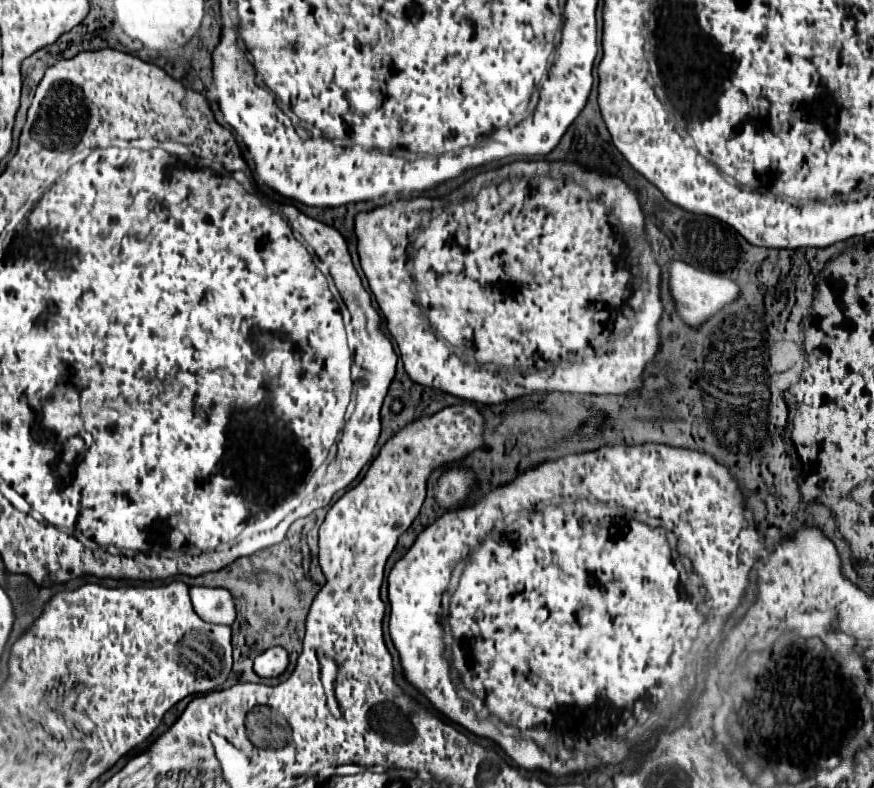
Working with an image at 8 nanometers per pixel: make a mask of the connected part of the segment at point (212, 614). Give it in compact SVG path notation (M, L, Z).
M194 586L190 590L190 598L192 598L194 610L200 614L204 622L230 626L236 620L234 600L226 588Z

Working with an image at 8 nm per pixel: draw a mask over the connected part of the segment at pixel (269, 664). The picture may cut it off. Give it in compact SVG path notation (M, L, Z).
M280 646L262 652L254 660L254 672L262 678L278 678L280 674L286 672L286 668L288 668L288 652Z

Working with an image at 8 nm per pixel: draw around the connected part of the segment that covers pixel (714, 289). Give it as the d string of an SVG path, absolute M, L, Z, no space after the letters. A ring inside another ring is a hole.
M686 262L670 264L670 290L676 300L680 316L686 320L686 324L690 324L694 328L698 328L702 322L706 322L710 316L714 316L720 308L724 308L726 302L732 302L740 294L738 286L732 280L710 274L710 272L696 270L696 268L688 266Z

